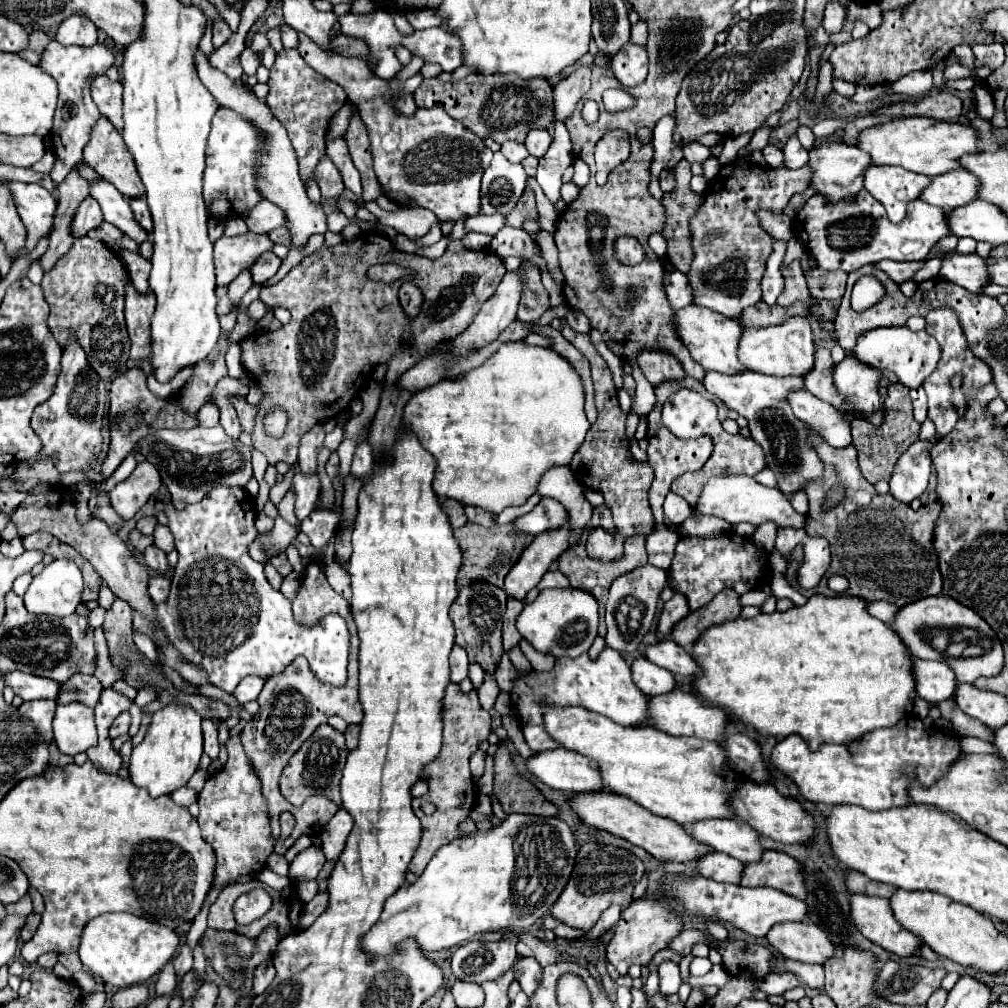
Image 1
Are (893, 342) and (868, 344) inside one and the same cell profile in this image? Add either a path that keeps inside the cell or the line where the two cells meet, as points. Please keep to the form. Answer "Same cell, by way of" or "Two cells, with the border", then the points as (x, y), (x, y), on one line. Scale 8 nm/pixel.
Same cell, by way of (880, 344)

